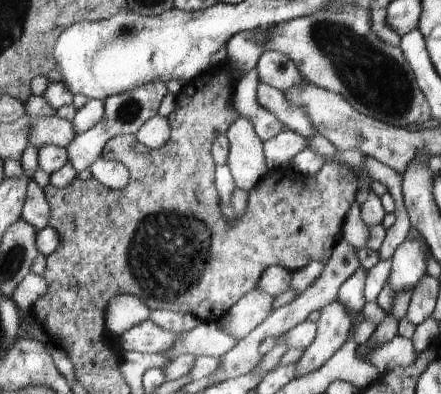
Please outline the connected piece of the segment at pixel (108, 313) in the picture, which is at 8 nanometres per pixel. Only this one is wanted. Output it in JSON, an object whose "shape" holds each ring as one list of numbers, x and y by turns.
{"shape":[[130,294,112,297,104,311,105,328,118,337,126,329,132,329,148,320,150,320,150,308,138,297]]}

